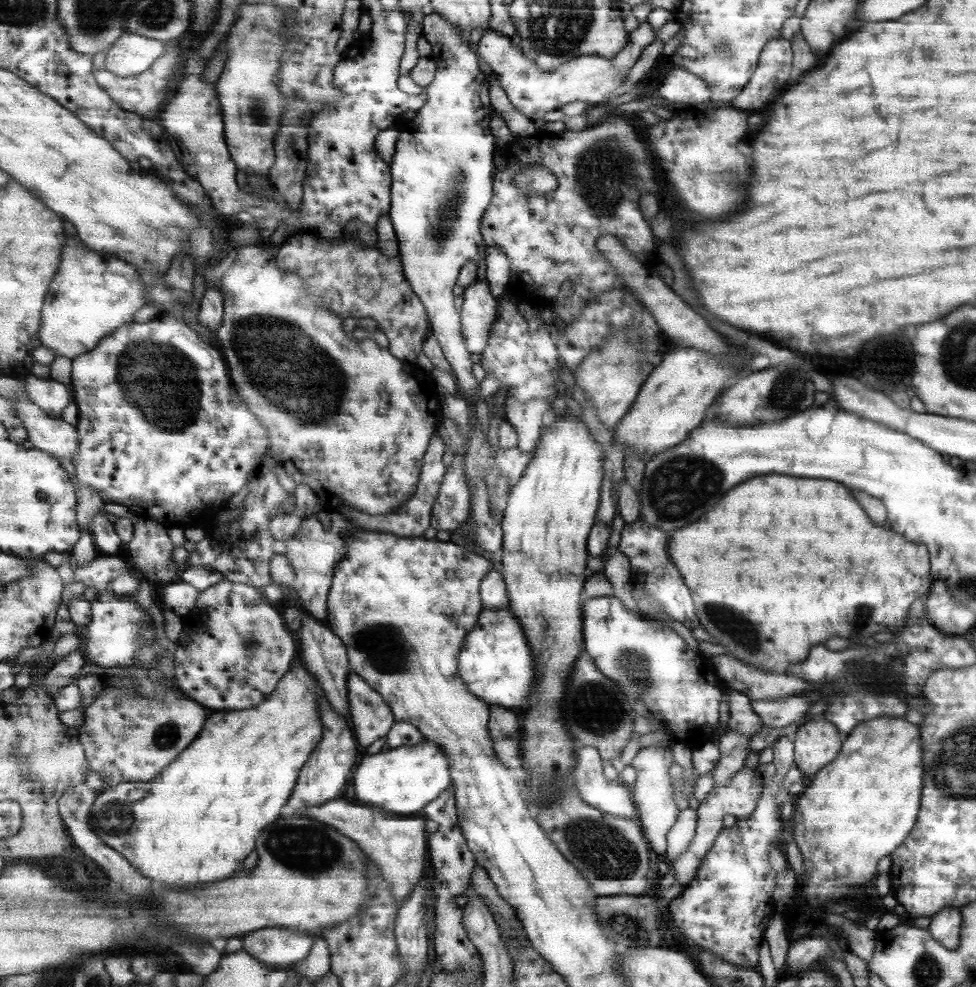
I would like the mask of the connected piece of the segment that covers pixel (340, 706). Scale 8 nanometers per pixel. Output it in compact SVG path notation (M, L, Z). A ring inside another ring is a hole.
M299 607L302 610L303 626L300 632L300 646L303 652L306 667L320 684L320 688L326 693L330 703L334 706L337 714L343 715L347 720L347 724L351 724L352 713L350 707L348 676L353 670L350 665L350 658L345 643L335 634L335 631L323 622L313 617L309 612Z

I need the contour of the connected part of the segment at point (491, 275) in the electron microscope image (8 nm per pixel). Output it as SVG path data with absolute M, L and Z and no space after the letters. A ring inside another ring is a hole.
M495 245L487 246L486 275L490 282L492 294L499 300L508 292L511 282L511 261L507 255Z

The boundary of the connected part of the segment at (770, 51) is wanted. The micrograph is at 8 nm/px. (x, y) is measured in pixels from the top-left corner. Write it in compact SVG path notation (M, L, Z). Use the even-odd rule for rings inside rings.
M782 37L770 40L759 53L757 68L743 86L741 96L735 97L731 106L743 110L761 108L775 94L775 90L779 90L789 80L789 76L795 76L790 40Z

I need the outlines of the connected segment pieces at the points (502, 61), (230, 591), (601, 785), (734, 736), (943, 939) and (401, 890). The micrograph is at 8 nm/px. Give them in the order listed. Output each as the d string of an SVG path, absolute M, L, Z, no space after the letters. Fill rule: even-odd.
M487 30L478 42L477 54L502 77L503 88L507 91L513 108L520 110L531 120L543 118L551 110L559 110L565 104L575 101L600 105L609 100L617 88L627 82L627 75L618 71L614 59L597 55L580 56L560 66L553 72L543 72L542 68L533 62L520 45L511 44L511 39L500 32Z
M223 580L199 595L197 607L188 619L184 619L181 632L184 641L177 643L173 661L177 664L177 686L185 696L195 699L211 712L255 709L269 700L298 656L297 642L284 615L281 616L258 587L229 580Z
M593 747L578 748L576 754L574 782L582 799L603 812L637 819L633 790L605 778L601 754Z
M735 731L727 732L718 741L722 757L717 768L712 773L714 789L721 790L731 784L735 774L739 774L744 767L743 760L751 754L749 742L751 736Z
M947 907L930 916L927 928L933 939L938 940L948 949L955 949L959 942L960 926L960 909Z
M333 800L333 802L324 802L323 805L310 806L302 815L327 822L334 826L344 835L354 839L359 847L379 866L384 877L390 882L394 897L401 904L406 896L411 894L414 884L429 869L429 834L425 830L425 814L418 816L409 816L409 818L391 818L385 816L385 811L371 809L371 806L363 804L349 804L345 800Z

